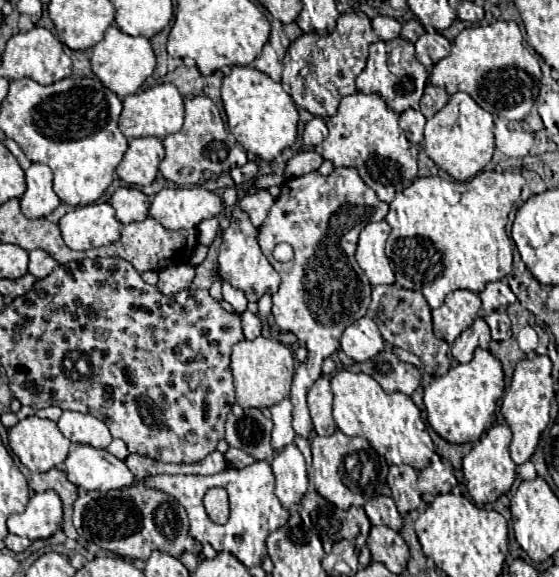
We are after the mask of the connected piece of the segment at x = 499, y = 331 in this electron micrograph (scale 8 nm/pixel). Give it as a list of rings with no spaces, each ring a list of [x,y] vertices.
[[[493,311],[491,315],[485,317],[489,329],[491,329],[491,337],[495,341],[503,341],[511,337],[511,321],[507,317],[505,311]]]

